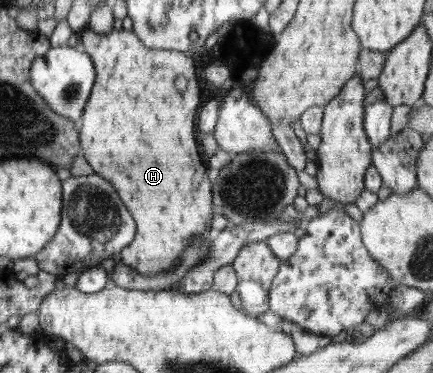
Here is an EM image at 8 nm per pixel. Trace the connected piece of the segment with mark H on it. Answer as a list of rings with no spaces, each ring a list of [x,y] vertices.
[[[86,28],[80,42],[79,46],[84,52],[90,55],[96,71],[94,86],[81,116],[82,126],[79,129],[80,146],[82,148],[81,154],[86,157],[88,164],[90,164],[95,174],[106,178],[106,180],[116,188],[116,192],[120,194],[122,202],[137,224],[134,240],[130,244],[127,244],[120,252],[121,260],[125,265],[134,268],[134,270],[138,270],[142,276],[148,276],[148,278],[150,278],[150,276],[160,276],[160,274],[164,274],[164,272],[172,272],[174,268],[178,268],[180,258],[184,256],[186,248],[190,246],[190,242],[192,242],[196,236],[200,236],[200,238],[207,238],[209,236],[212,220],[211,176],[208,174],[208,167],[202,162],[202,156],[200,156],[200,150],[198,150],[198,142],[196,142],[196,136],[194,136],[194,134],[196,134],[198,106],[205,100],[202,100],[202,96],[200,96],[200,84],[196,78],[192,51],[182,52],[180,50],[148,48],[138,39],[138,36],[133,31],[130,32],[130,30],[124,29],[114,30],[109,34],[99,34]]]

